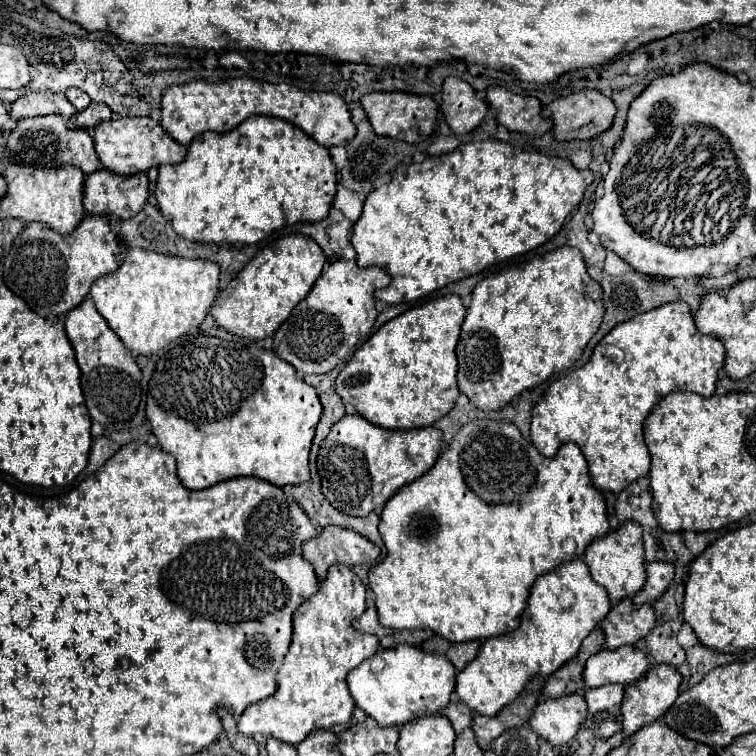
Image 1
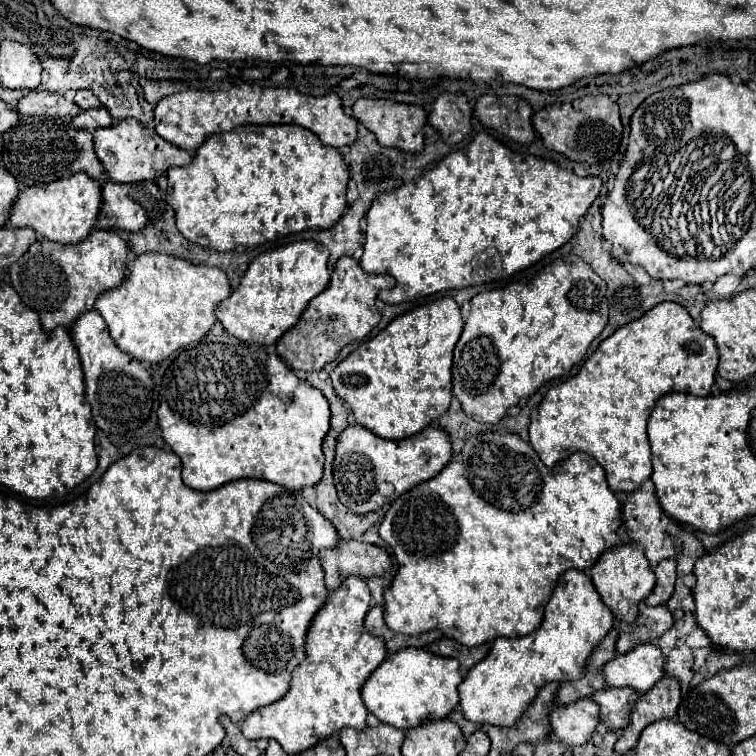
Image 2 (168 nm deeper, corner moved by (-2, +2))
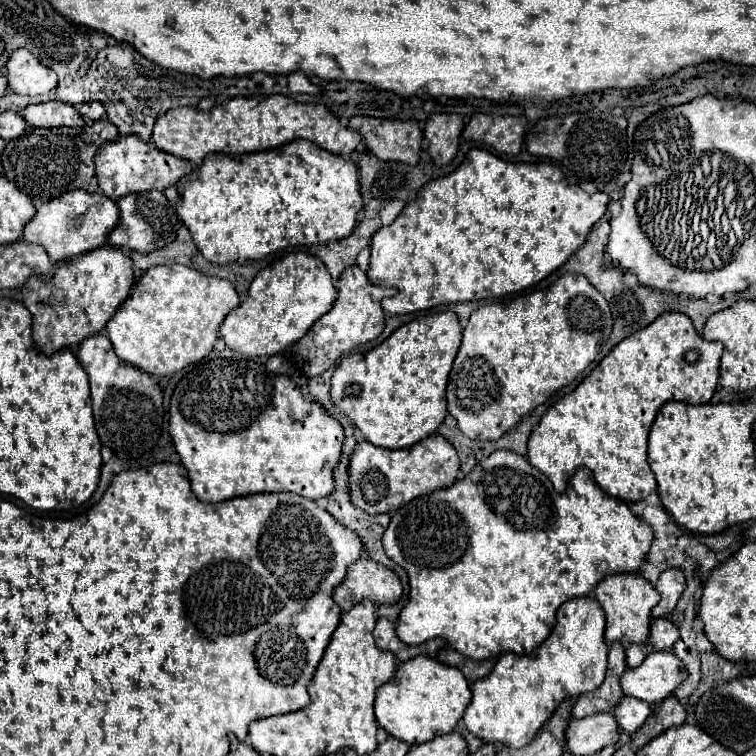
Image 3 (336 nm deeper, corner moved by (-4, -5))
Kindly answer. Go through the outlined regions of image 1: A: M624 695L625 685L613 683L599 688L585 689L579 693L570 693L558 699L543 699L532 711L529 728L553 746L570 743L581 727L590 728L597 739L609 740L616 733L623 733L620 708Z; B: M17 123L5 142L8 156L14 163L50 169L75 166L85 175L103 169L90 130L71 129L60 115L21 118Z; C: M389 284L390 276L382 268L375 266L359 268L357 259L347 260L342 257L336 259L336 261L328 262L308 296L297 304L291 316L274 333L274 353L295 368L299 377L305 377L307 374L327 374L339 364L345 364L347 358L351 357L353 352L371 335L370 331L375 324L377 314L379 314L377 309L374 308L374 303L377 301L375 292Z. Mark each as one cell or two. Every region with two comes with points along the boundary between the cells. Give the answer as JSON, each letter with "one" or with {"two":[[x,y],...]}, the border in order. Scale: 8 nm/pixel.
{"A":{"two":[[582,692],[587,705],[586,717],[582,723],[583,726]]},"B":"one","C":"one"}

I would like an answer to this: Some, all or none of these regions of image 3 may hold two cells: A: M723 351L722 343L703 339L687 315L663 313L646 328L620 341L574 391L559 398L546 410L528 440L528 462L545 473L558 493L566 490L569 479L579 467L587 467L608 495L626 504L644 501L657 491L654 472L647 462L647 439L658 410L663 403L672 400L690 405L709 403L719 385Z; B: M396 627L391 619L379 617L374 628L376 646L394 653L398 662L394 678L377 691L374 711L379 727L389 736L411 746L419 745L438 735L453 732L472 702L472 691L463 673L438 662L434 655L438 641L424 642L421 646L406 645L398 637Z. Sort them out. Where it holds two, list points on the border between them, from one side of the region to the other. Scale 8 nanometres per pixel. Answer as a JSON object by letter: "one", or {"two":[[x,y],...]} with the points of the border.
{"A":"one","B":{"two":[[435,657],[422,653],[403,660],[398,664]]}}

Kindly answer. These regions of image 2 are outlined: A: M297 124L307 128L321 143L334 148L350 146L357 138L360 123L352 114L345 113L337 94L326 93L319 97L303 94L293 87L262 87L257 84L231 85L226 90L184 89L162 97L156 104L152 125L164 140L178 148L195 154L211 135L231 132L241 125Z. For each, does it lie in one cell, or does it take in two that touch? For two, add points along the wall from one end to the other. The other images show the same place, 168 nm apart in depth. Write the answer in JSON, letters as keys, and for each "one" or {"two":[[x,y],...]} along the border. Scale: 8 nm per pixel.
{"A":"one"}

